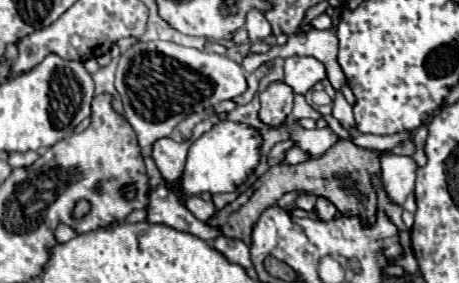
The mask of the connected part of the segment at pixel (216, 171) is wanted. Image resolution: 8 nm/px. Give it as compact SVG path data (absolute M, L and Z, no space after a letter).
M220 121L210 131L206 131L202 137L190 143L188 157L184 163L184 173L178 181L178 185L166 183L168 189L180 191L186 197L200 195L200 193L228 193L234 191L240 183L246 181L246 177L254 171L260 159L260 145L262 139L254 129L248 125L232 123L232 121Z

